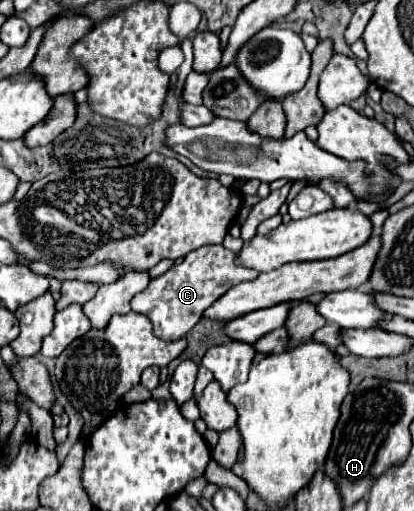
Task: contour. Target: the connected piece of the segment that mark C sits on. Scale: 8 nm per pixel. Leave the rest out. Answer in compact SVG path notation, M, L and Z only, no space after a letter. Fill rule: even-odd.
M220 244L202 246L190 252L182 264L174 264L166 274L150 280L148 288L138 296L134 296L132 310L150 318L154 326L154 336L168 342L178 340L184 338L186 332L194 328L194 324L202 318L202 312L214 300L218 300L218 296L222 296L234 284L240 284L244 280L254 280L258 274L260 272L254 272L252 268L238 264L236 254L232 250L226 250Z

